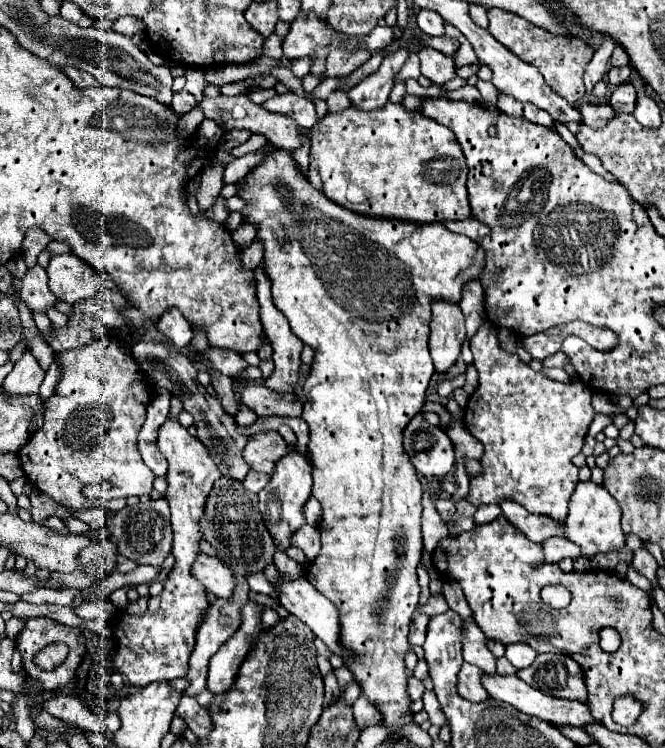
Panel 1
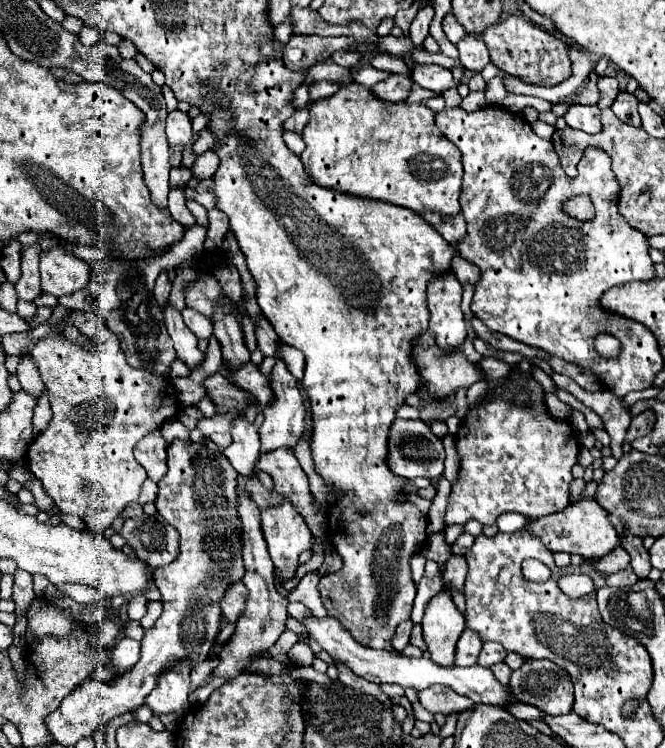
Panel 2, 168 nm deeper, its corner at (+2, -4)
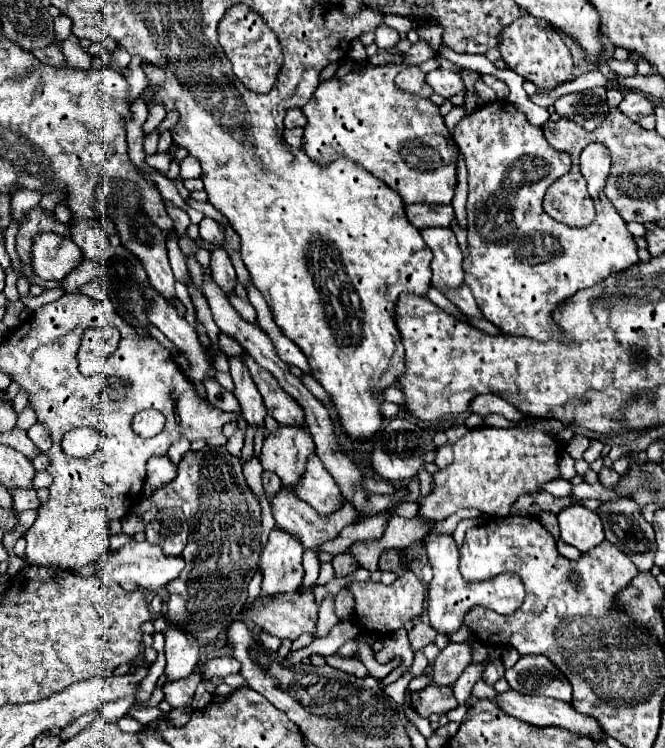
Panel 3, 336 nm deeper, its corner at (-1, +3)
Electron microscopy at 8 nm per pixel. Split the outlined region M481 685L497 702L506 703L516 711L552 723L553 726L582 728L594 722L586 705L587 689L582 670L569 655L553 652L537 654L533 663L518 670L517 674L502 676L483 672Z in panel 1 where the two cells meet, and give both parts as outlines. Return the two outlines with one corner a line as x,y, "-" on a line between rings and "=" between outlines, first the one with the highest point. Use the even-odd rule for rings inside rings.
553,652
537,654
529,667
517,671
517,677
524,683
534,687
535,690
543,692
552,698
572,700
580,703
587,702
587,689
580,665
572,657
565,654
=
483,672
481,685
483,685
484,691
487,691
490,698
496,699
497,702
506,703
508,706
513,706
516,711
552,723
553,726
572,725
572,727
582,728
594,722
586,703
552,698
541,691
535,690
534,687
530,687
516,674
502,676
497,673

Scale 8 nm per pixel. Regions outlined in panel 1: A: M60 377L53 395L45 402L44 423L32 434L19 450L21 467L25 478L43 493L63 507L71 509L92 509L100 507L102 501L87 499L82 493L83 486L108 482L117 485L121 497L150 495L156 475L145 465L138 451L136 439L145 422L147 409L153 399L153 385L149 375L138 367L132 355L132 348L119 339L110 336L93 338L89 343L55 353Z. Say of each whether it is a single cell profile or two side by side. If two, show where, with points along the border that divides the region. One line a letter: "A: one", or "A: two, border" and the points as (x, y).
A: one

